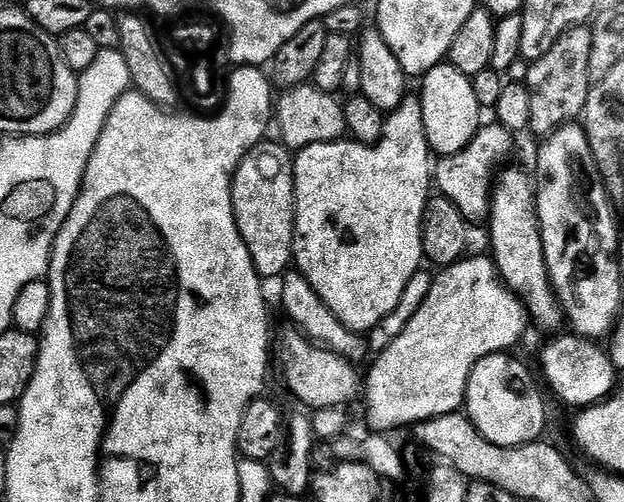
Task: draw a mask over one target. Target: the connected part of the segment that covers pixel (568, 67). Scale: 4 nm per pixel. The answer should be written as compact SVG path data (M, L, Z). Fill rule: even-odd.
M584 24L573 26L562 35L559 43L555 43L555 47L551 47L551 51L547 51L547 55L543 55L543 59L530 64L529 74L524 82L524 84L529 86L531 97L531 119L529 120L528 128L530 134L534 133L537 139L544 139L549 134L554 133L559 127L576 122L584 114L587 95L591 88L589 72L587 71L587 62L590 59L591 28L588 24Z

